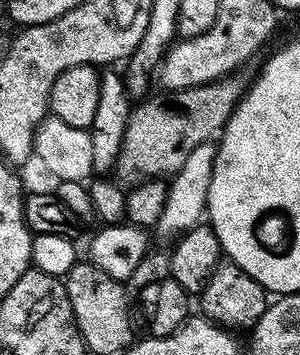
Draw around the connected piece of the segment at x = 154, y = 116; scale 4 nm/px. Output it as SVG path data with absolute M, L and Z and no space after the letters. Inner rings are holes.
M234 74L203 86L169 90L161 94L165 96L153 96L142 104L138 103L125 127L123 146L115 165L116 179L136 186L158 174L165 178L176 174L183 162L187 162L191 150L216 137L237 109L237 103L247 91L246 81L239 77Z

